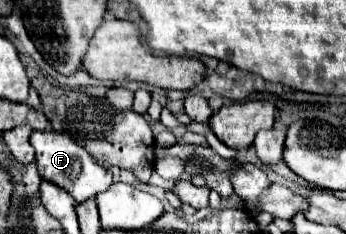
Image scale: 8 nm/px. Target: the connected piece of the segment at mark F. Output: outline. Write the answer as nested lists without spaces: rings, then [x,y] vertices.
[[[34,130],[30,136],[30,144],[36,148],[36,164],[38,172],[44,180],[50,180],[64,188],[76,202],[84,202],[96,196],[102,190],[108,190],[112,184],[112,174],[104,166],[100,166],[84,148],[74,144],[74,138],[66,132],[54,130]]]

